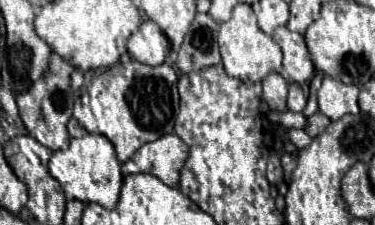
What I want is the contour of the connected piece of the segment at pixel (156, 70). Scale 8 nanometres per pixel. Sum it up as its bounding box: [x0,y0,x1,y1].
[74,61,178,161]

